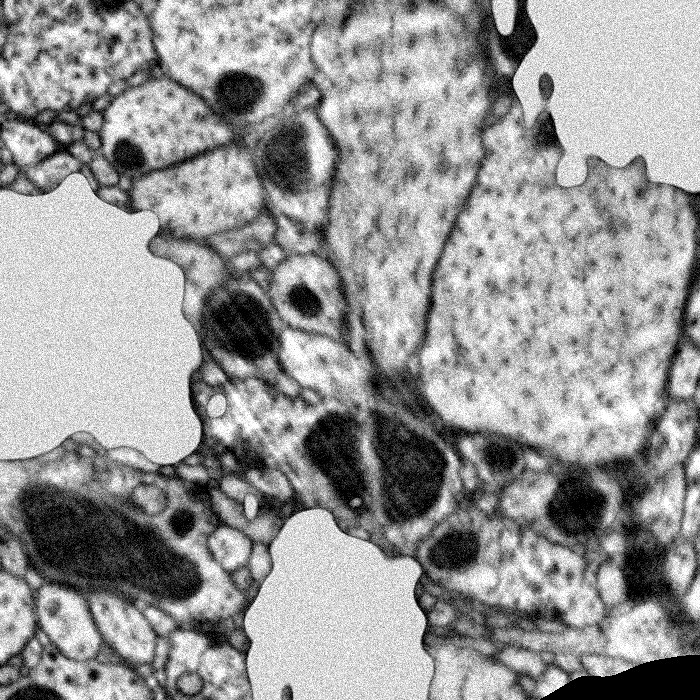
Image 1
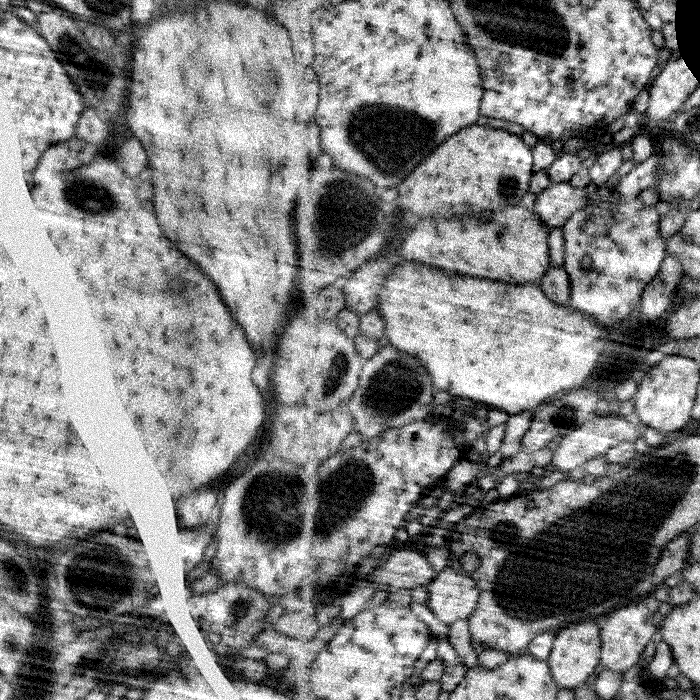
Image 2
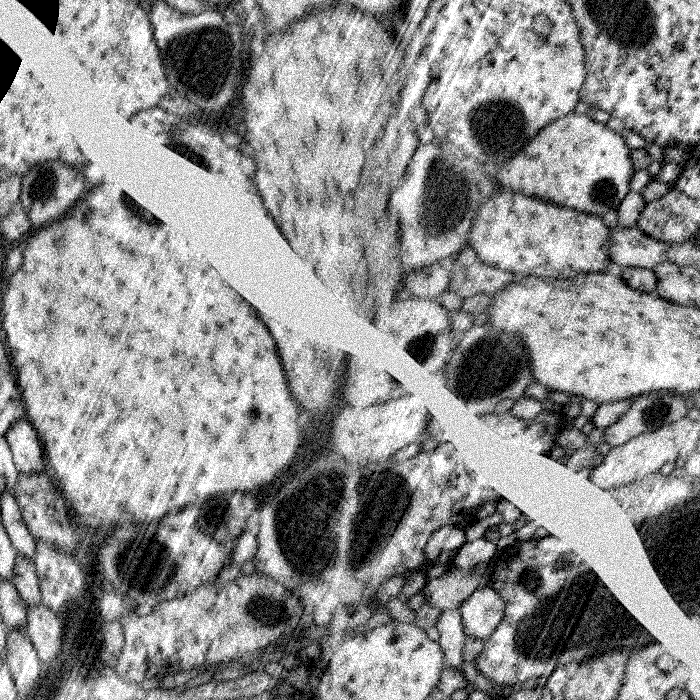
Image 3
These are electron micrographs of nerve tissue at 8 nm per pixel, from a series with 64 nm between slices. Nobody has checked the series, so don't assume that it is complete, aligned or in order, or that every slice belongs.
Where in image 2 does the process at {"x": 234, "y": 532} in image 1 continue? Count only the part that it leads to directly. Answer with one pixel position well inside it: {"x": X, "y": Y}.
{"x": 451, "y": 596}

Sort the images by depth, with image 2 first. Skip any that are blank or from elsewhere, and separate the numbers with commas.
2, 3, 1

